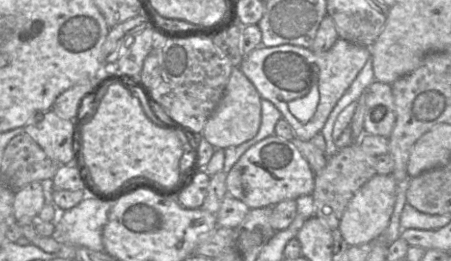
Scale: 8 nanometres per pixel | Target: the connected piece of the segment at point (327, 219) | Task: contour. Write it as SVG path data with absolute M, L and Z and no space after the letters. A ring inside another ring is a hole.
M352 142L338 149L333 156L327 157L325 167L315 174L315 185L311 194L314 201L314 214L331 230L338 228L343 213L354 194L376 174L376 157L367 154L358 142Z

